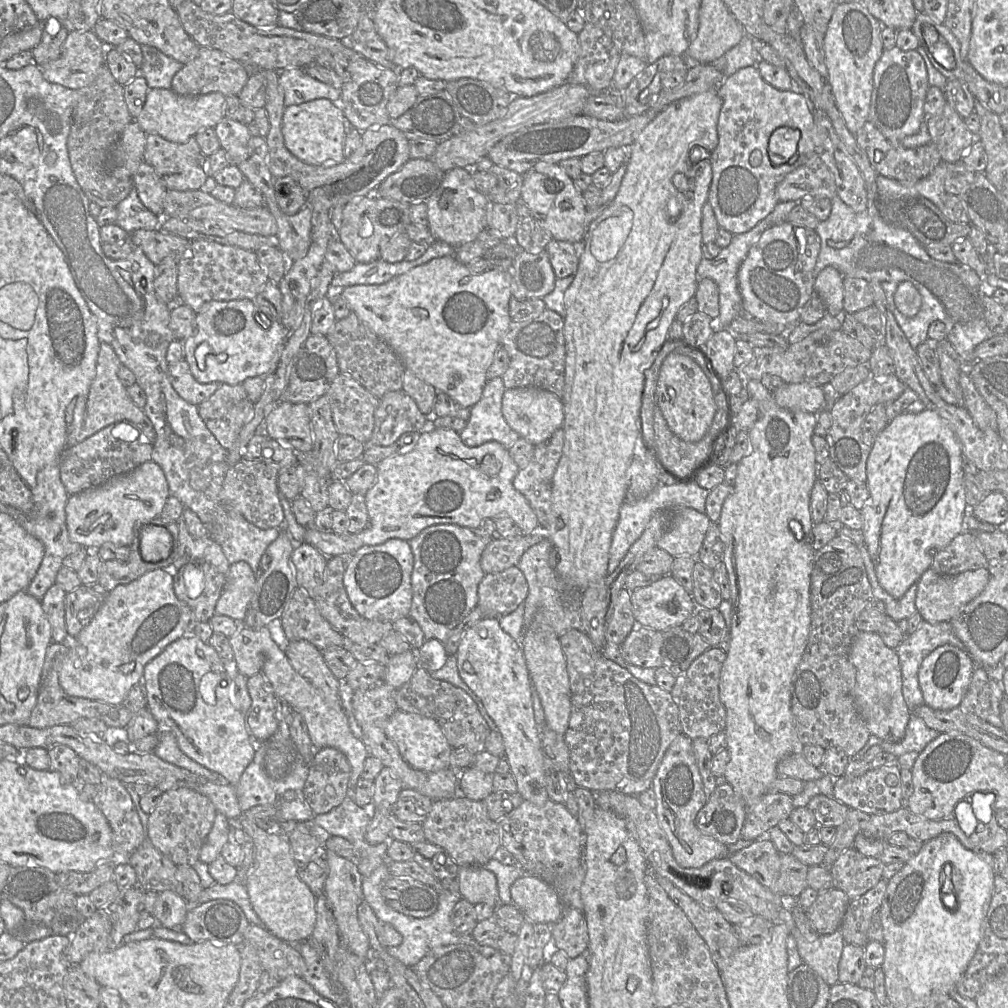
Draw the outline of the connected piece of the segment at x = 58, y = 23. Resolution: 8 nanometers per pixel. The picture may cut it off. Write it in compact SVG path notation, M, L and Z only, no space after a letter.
M53 17L47 18L42 23L41 28L41 40L31 51L33 63L38 67L59 57L62 46L69 33L64 22Z

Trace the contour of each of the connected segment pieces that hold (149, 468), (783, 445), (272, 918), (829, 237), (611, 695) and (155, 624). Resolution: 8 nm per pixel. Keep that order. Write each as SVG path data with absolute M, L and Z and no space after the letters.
M152 460L144 462L129 473L69 496L65 506L69 538L85 548L99 548L105 543L129 547L141 528L159 517L169 496L168 483L160 466Z
M750 380L747 383L746 390L748 391L749 398L758 402L759 418L749 431L748 452L737 463L737 476L733 484L733 491L725 499L717 523L721 533L721 539L724 543L722 563L725 565L729 580L729 601L731 603L730 648L722 666L719 683L720 700L726 710L726 726L724 729L726 748L730 754L730 760L726 766L723 778L741 797L747 808L770 791L771 784L779 776L777 773L778 763L787 755L802 753L804 747L798 739L791 710L791 683L807 646L811 627L810 575L812 571L812 561L816 551L813 549L811 543L814 522L812 521L810 511L810 493L817 481L818 464L812 445L812 436L814 435L813 431L817 423L817 414L803 411L790 411L779 407L773 398L772 392L758 380Z
M244 813L231 822L232 828L241 827L255 845L254 861L245 881L253 910L264 923L265 928L278 939L285 942L308 940L316 922L316 897L299 878L298 867L286 835L276 830L264 829L264 825L258 825Z
M838 195L831 200L831 203L830 216L826 220L820 221L815 229L820 237L820 252L813 270L814 279L822 269L832 266L844 277L860 278L867 282L911 282L922 297L921 308L915 316L906 317L896 308L895 303L888 303L900 329L916 350L920 344L927 341L930 324L934 321L941 321L945 324L947 340L961 357L962 371L969 375L973 368L972 353L975 347L995 335L988 327L979 303L979 293L984 289L985 275L979 275L968 265L959 262L948 263L933 259L909 231L887 224L880 216L875 203L861 212L854 211Z
M570 629L559 636L571 690L571 715L564 735L574 786L592 792L613 790L638 796L652 787L670 744L682 733L678 708L669 692L646 684L608 659L585 632Z
M169 570L146 572L129 584L118 585L108 592L91 622L75 639L67 638L69 651L59 670L59 683L66 694L108 704L119 704L131 688L140 683L145 666L170 643L190 634L192 612L174 593L173 577Z

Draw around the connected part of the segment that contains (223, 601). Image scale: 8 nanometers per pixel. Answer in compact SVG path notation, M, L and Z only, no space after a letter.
M236 562L229 567L225 587L215 606L215 615L243 621L255 592L256 573L248 563Z

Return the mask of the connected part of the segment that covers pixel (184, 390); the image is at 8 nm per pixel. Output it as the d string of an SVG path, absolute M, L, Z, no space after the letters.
M186 359L169 364L170 381L176 392L187 402L199 405L208 399L222 383L200 383L192 375Z

